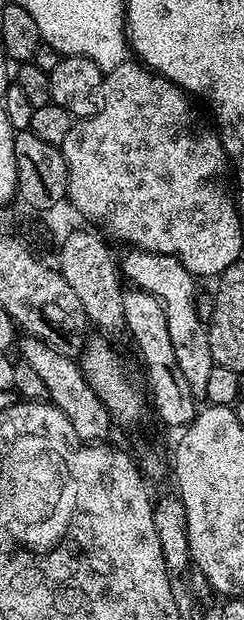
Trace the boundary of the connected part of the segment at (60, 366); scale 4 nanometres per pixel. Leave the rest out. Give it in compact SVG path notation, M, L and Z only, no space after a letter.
M23 335L17 341L16 348L22 351L21 359L26 360L28 366L32 366L32 370L36 370L37 376L44 381L49 403L56 405L64 414L64 418L72 422L72 430L76 430L78 437L87 442L105 441L105 436L110 432L112 417L98 401L97 394L87 386L81 367L71 357L52 350L35 336Z

